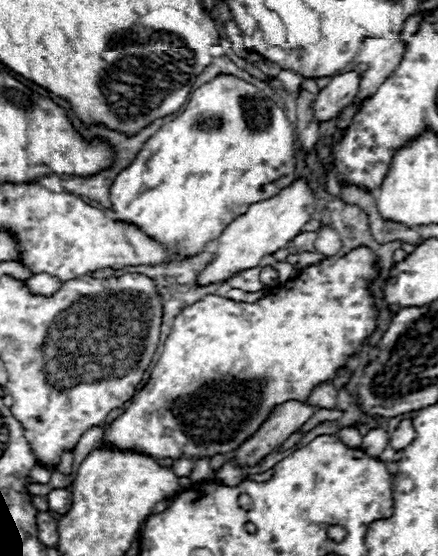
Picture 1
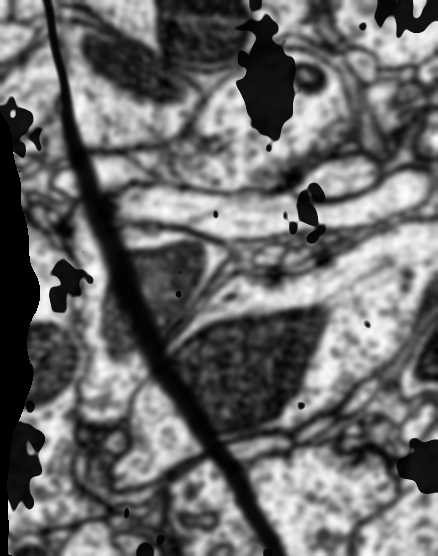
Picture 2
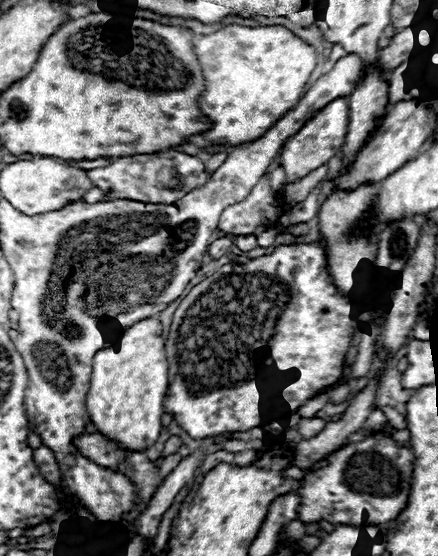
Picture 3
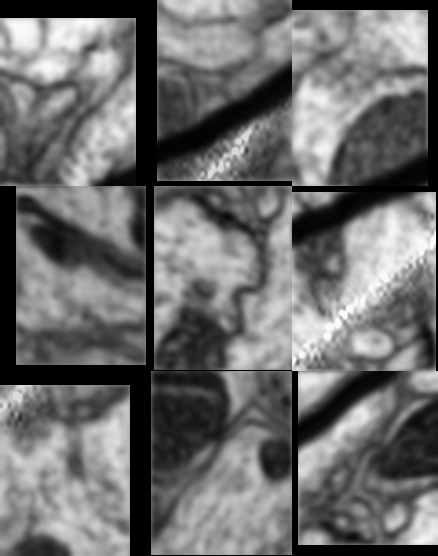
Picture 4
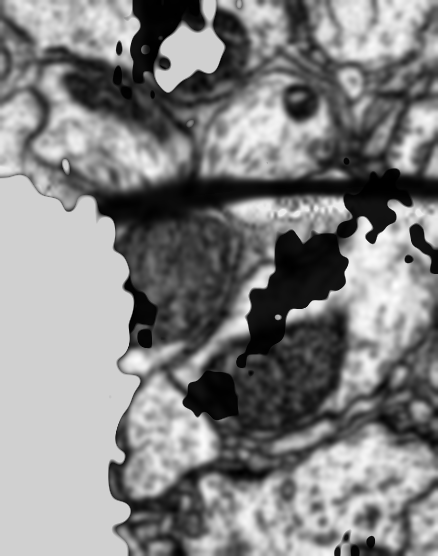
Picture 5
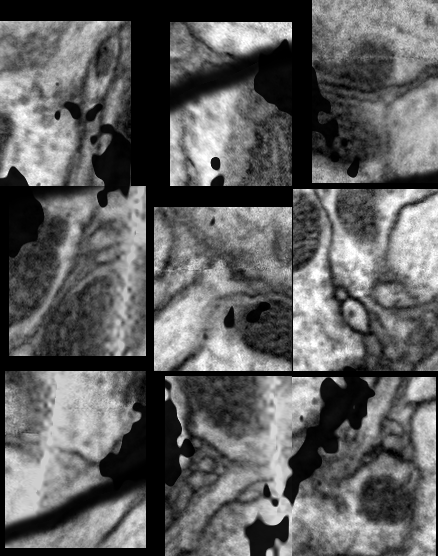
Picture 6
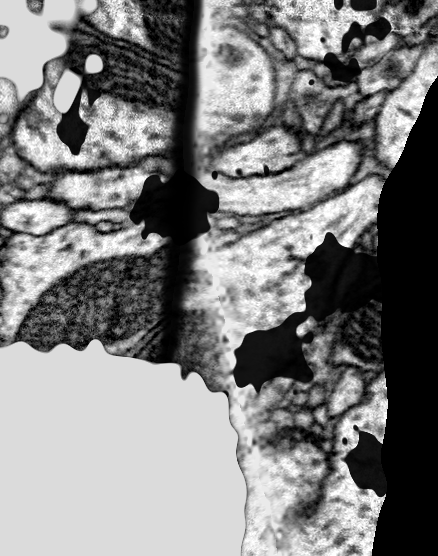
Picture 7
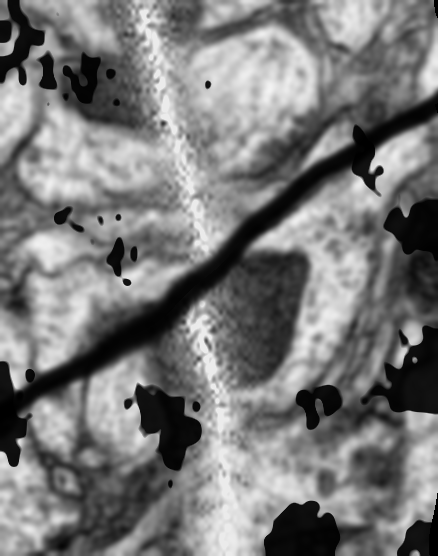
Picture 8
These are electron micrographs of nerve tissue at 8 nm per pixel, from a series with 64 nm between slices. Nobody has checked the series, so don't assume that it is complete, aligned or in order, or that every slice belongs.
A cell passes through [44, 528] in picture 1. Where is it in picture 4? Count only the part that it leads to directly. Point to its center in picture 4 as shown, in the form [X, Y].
[326, 293]

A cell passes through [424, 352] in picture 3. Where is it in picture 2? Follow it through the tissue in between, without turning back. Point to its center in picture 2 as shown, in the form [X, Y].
[415, 429]

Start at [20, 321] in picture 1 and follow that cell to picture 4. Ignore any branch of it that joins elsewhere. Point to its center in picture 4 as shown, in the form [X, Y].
[368, 171]

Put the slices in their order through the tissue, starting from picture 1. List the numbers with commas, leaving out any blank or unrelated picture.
1, 4, 5, 2, 7, 8, 6, 3

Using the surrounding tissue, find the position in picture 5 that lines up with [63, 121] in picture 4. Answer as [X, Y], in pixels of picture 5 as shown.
[391, 104]

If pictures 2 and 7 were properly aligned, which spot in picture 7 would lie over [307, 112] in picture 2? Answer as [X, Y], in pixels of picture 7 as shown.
[226, 94]

